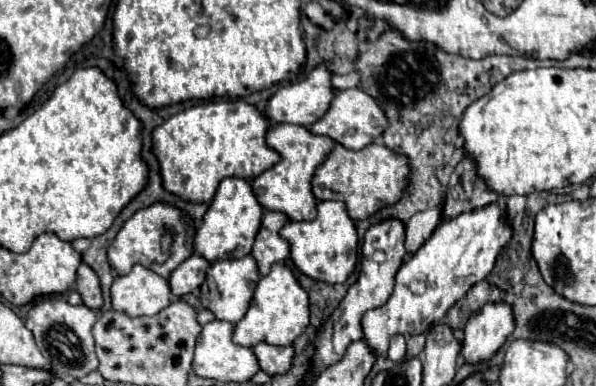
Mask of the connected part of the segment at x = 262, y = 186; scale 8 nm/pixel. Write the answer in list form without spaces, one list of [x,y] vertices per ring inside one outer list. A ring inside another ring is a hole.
[[[280,123],[268,129],[266,141],[282,155],[282,161],[252,181],[256,199],[268,211],[286,213],[290,221],[314,221],[318,199],[312,193],[312,177],[316,169],[326,161],[336,143],[330,137],[310,133],[310,129],[292,123]]]

